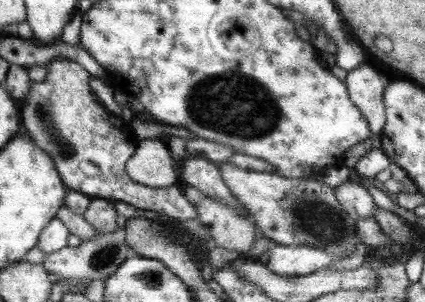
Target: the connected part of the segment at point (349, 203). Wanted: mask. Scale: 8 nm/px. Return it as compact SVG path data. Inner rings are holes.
M343 182L332 188L341 209L352 218L372 217L375 205L370 193L361 184Z

